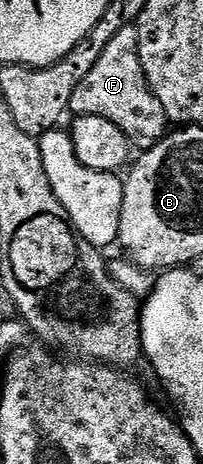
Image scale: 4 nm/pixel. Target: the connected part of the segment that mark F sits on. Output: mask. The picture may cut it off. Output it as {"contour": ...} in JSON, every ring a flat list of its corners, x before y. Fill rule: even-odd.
{"contour":[[137,25,120,28,120,32,116,32,116,37,109,42,108,48,104,48,100,60,96,60,92,72,88,72,88,76,84,76,80,83,80,88,76,88,69,113,74,116,104,116,104,120,112,120,112,124,116,124,116,128,124,132,126,139,137,149,139,146,139,151,142,152,151,150,157,142,166,137,166,113,164,108,160,108,160,100,156,100,140,64]]}

